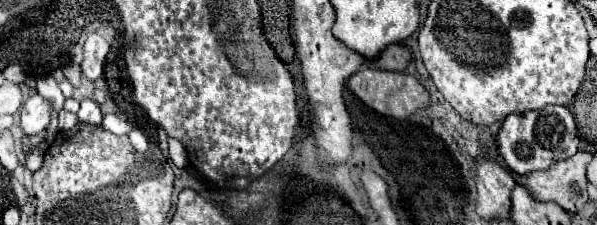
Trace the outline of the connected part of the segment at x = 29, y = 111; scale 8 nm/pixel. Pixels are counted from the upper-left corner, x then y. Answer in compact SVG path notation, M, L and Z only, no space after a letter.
M32 94L24 100L20 108L20 120L22 120L22 130L24 134L40 134L46 130L50 122L50 110L48 100L44 100L40 94Z

